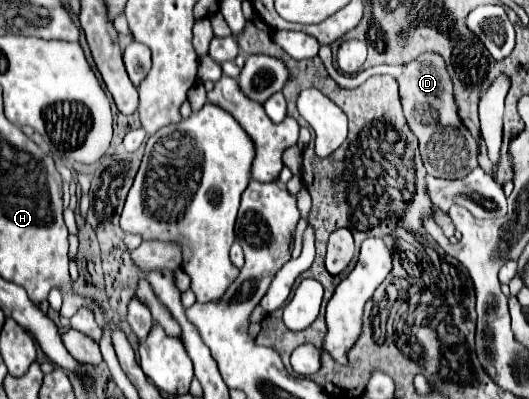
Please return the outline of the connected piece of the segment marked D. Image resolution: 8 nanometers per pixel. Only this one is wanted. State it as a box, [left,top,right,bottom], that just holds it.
[378,53,478,179]

